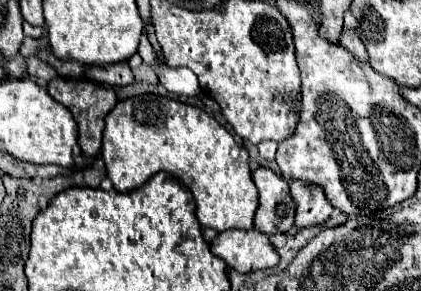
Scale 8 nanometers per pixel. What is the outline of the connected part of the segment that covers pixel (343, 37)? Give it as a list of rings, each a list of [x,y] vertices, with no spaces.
[[[343,29],[341,35],[339,35],[339,43],[343,43],[343,47],[347,47],[347,49],[359,59],[359,63],[361,63],[361,61],[367,61],[367,51],[365,51],[363,43],[359,41],[357,31],[353,31],[353,29]]]

